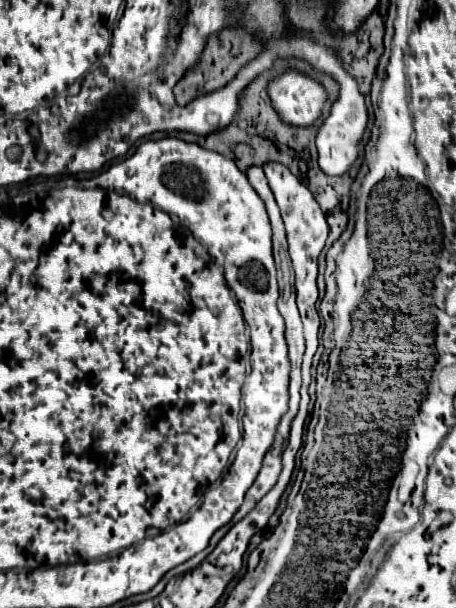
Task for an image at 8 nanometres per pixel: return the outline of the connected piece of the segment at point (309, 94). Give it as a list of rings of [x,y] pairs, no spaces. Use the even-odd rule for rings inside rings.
[[[288,71],[270,83],[270,99],[286,123],[308,127],[320,117],[326,91],[314,79]]]

